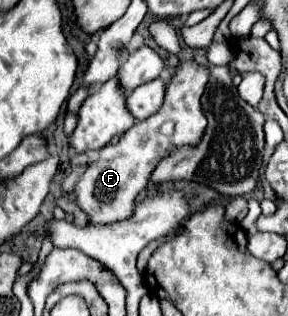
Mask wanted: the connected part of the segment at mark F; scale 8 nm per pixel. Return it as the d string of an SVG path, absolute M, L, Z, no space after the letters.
M181 61L165 87L161 109L149 119L135 123L117 145L99 149L99 159L93 161L79 183L75 197L79 207L91 217L91 223L113 223L131 215L135 197L145 189L155 165L179 147L197 147L207 127L207 117L201 107L201 95L209 81L209 69L197 61Z

